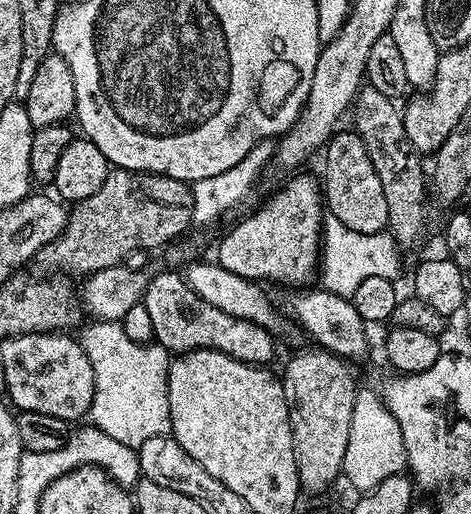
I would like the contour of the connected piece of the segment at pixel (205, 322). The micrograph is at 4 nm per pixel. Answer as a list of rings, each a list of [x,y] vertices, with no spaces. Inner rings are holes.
[[[165,271],[157,276],[154,274],[150,278],[143,302],[147,314],[151,316],[154,340],[170,353],[218,351],[244,363],[272,364],[278,344],[271,332],[263,325],[240,317],[231,317],[230,314],[215,309],[192,291],[178,272],[177,275],[173,271]]]

